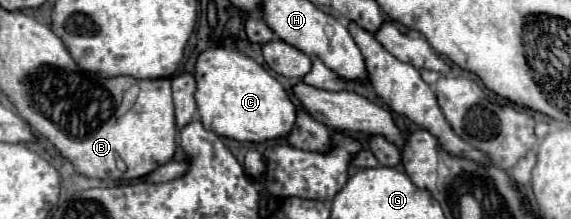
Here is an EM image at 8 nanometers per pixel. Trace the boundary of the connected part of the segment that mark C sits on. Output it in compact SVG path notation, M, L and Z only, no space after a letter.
M211 47L203 51L195 65L197 109L203 127L235 141L263 143L291 135L297 119L297 107L283 85L271 77L259 63L241 51Z

